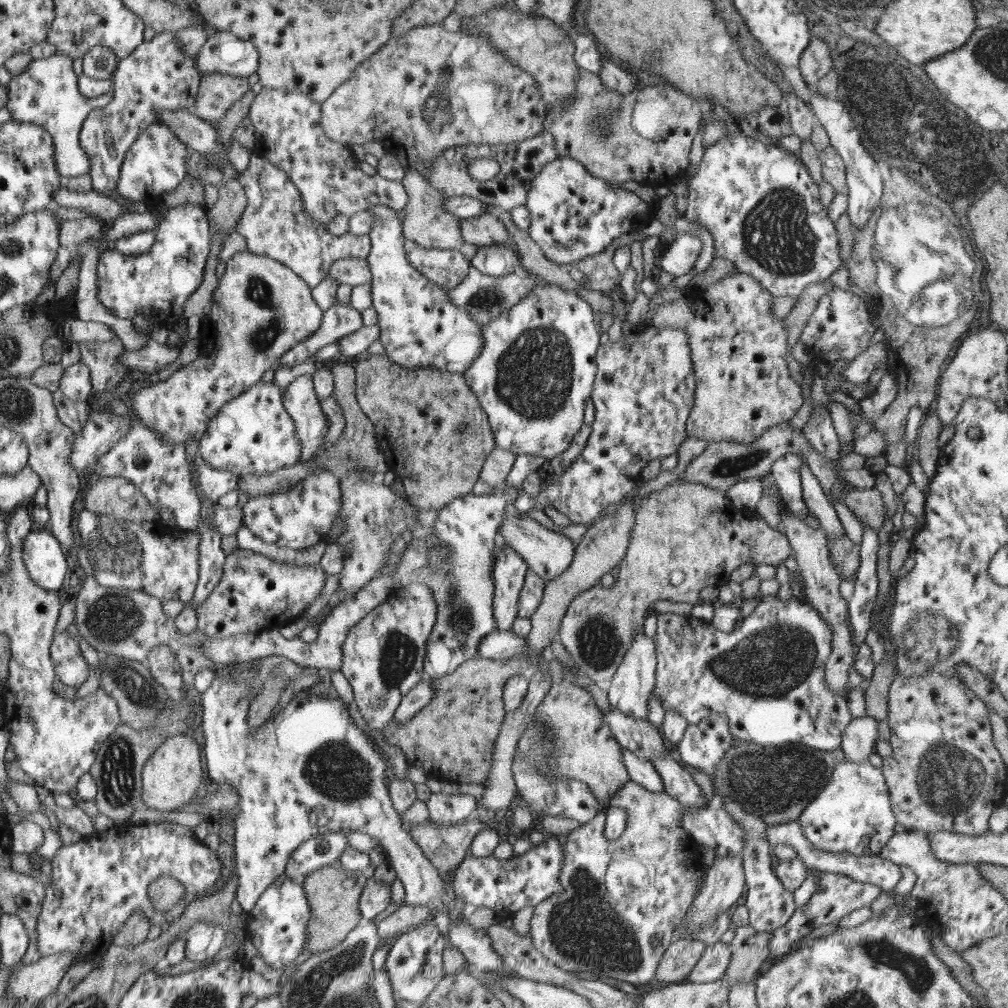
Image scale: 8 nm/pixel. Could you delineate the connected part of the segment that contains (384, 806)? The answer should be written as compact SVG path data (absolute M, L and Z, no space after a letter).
M247 661L244 663L232 663L232 672L227 672L221 675L220 673L215 673L215 678L210 684L210 688L203 692L202 696L202 732L204 732L204 756L207 757L208 774L210 782L216 785L221 785L224 783L231 784L231 787L236 789L239 795L238 806L240 810L236 818L234 819L234 826L232 826L232 831L234 832L235 844L235 860L237 862L236 872L238 873L238 888L236 890L236 896L240 906L242 907L244 913L247 913L250 909L254 908L259 902L260 895L275 882L287 870L287 864L290 862L291 855L294 854L296 850L304 842L310 839L314 839L318 835L323 835L324 833L339 832L342 829L348 829L350 831L364 831L364 833L375 836L380 840L380 846L384 848L387 856L390 858L390 862L393 864L393 868L397 872L397 877L400 878L402 884L405 888L405 905L423 905L427 907L434 916L437 914L442 914L446 912L448 918L452 923L457 921L468 922L468 913L463 915L461 908L457 906L456 900L451 898L451 893L446 891L447 883L440 876L438 869L435 865L431 863L426 856L424 856L423 849L419 847L414 840L412 840L411 835L406 829L406 825L402 826L401 816L395 808L392 808L391 794L388 794L388 788L384 784L384 772L386 772L386 762L380 754L380 750L376 748L376 742L370 738L370 735L366 736L366 731L362 732L360 728L356 728L350 712L346 710L346 706L340 702L340 699L327 699L323 697L318 697L312 693L312 689L309 690L298 690L297 693L292 695L292 700L289 704L282 710L276 717L271 717L260 726L256 728L256 732L250 732L248 730L248 719L249 714L249 704L252 698L248 698L248 689L252 685L252 679L254 679L254 673L256 665L258 662Z

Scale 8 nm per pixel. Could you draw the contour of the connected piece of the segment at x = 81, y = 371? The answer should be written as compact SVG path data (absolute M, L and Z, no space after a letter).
M80 361L66 368L60 379L59 390L71 401L89 400L93 390L89 368Z

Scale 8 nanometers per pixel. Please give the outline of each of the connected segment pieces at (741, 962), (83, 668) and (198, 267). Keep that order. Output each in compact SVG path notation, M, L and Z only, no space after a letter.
M750 925L735 931L736 936L729 945L733 957L725 977L730 986L756 979L762 963L771 954L769 945L773 936L773 932L759 932Z
M67 630L56 633L50 651L58 682L78 689L88 680L90 672L87 660L82 655L78 641Z
M178 205L157 210L160 214L160 227L155 229L155 244L150 252L132 256L109 249L101 252L96 266L98 282L98 299L110 313L116 317L131 319L135 316L150 316L160 314L160 318L170 320L170 316L184 317L184 305L188 297L202 284L204 265L208 259L209 245L211 244L210 216L206 208L201 205Z

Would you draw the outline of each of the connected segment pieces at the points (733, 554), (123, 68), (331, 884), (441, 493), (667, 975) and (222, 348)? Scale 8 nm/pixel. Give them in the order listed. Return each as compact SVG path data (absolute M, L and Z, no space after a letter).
M682 479L669 483L663 490L650 494L646 499L634 500L636 524L632 528L632 538L628 542L626 556L614 572L615 587L606 588L598 584L574 596L560 622L557 639L569 652L574 664L578 665L578 668L594 682L614 678L628 650L631 650L632 642L635 642L636 631L640 631L640 627L644 630L642 622L646 618L648 606L654 600L695 604L703 588L719 587L725 583L724 570L730 574L734 568L738 569L746 563L776 567L786 561L788 556L793 555L790 540L783 532L772 528L762 519L748 518L743 510L734 512L734 518L728 526L726 508L730 506L724 506L724 500L726 498L722 490Z
M163 33L155 35L150 41L139 44L126 58L118 59L118 66L113 72L113 103L107 107L97 108L92 111L83 122L80 140L83 148L86 149L88 159L90 159L92 178L92 189L104 196L110 196L116 192L116 184L120 176L120 168L128 149L138 140L140 133L143 133L152 123L160 122L158 115L160 111L172 109L190 109L194 104L199 88L201 75L196 68L196 55L186 56L178 42L176 34Z
M332 863L316 869L306 875L303 887L307 891L307 899L311 906L311 920L307 929L309 936L305 952L315 954L327 952L338 947L347 936L360 927L362 914L360 913L360 899L363 898L364 888L368 888L372 879L360 877L360 872L350 869L340 869L340 863Z
M369 354L367 358L360 360L355 367L355 395L363 410L364 414L370 419L373 425L373 432L376 441L380 447L380 451L387 459L387 466L399 477L403 482L405 495L408 501L416 506L420 511L440 510L447 507L455 499L460 499L472 492L476 480L482 474L483 465L487 461L487 457L491 455L496 448L495 434L492 433L490 417L484 412L482 405L479 403L478 397L474 390L467 384L466 377L460 372L448 372L433 368L432 366L417 366L416 368L404 367L396 364L385 354Z
M680 939L667 949L658 968L655 979L668 985L688 983L691 972L695 969L706 951L706 945L698 940Z
M246 249L236 252L227 262L225 273L212 295L208 316L212 320L213 332L204 334L204 338L210 342L210 354L199 356L196 361L174 372L168 379L134 392L134 396L130 396L128 400L130 411L145 428L159 433L164 441L172 445L182 445L186 448L192 438L199 444L210 420L215 418L219 408L258 384L266 370L275 369L283 355L308 336L316 334L320 326L323 326L325 312L319 307L311 289L303 277L280 261Z

